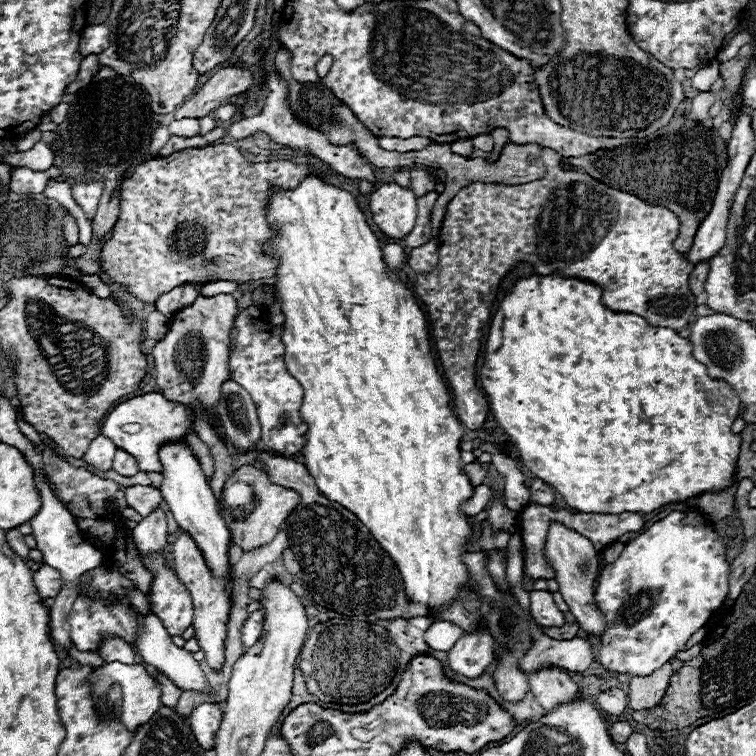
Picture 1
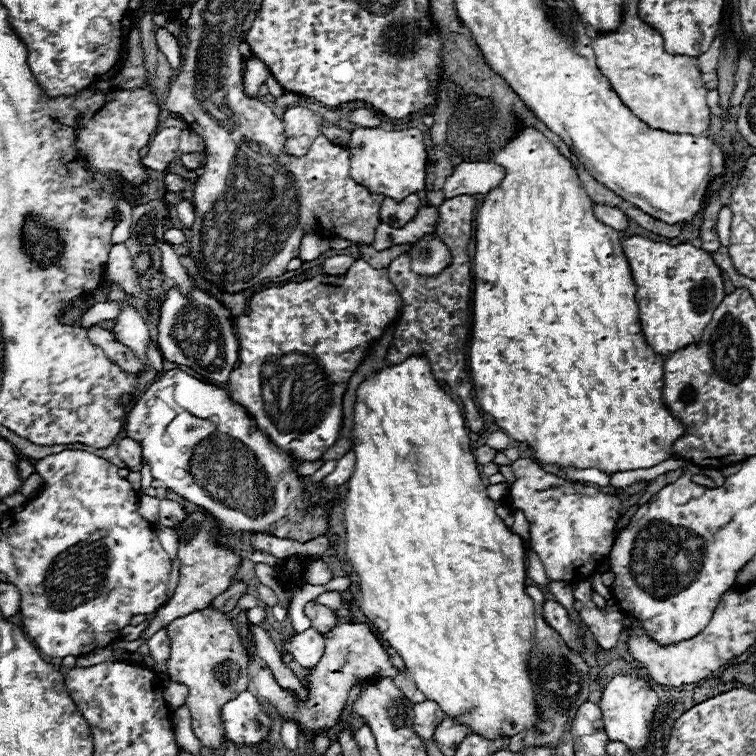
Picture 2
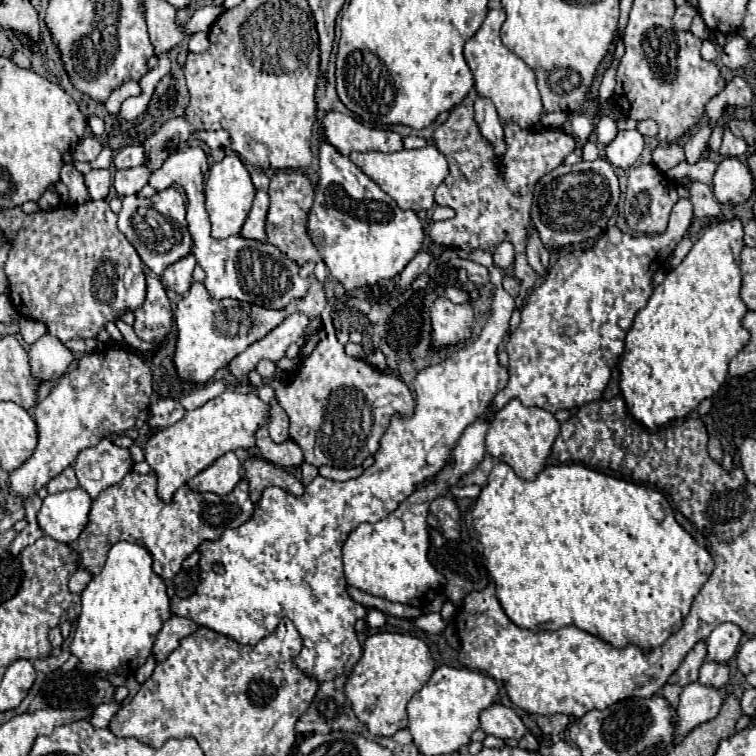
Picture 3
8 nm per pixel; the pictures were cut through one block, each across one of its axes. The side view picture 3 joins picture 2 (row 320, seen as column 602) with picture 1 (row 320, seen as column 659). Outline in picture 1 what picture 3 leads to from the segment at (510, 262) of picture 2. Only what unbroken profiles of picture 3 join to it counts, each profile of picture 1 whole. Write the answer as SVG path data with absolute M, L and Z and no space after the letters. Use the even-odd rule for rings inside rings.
M532 274L528 278L518 278L510 288L504 290L504 298L500 300L490 330L486 336L486 350L484 350L482 366L478 368L480 388L486 394L492 414L500 428L514 440L520 458L534 476L542 482L552 486L556 492L562 494L570 508L590 514L622 514L622 512L652 512L668 502L682 502L694 494L722 490L730 486L734 464L740 454L742 438L740 434L732 434L730 426L736 420L740 410L740 400L726 382L712 380L706 372L706 366L696 362L692 356L692 344L688 338L680 338L678 332L670 328L650 326L644 318L626 312L614 312L602 304L602 288L578 280L578 278L562 278L560 274Z

